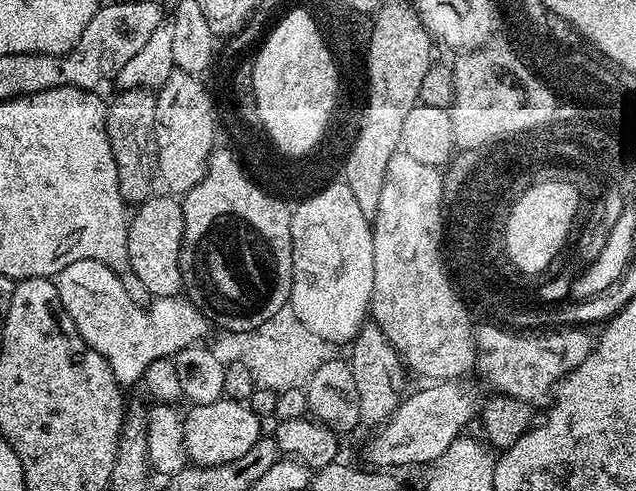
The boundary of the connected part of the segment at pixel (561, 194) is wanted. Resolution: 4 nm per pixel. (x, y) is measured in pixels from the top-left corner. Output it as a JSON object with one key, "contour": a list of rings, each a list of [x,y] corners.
{"contour":[[[546,183],[528,189],[510,205],[504,232],[505,251],[512,265],[521,269],[526,277],[540,274],[561,253],[566,238],[570,239],[575,230],[578,218],[579,214],[574,211],[574,191],[570,191],[570,187],[562,183]]]}

